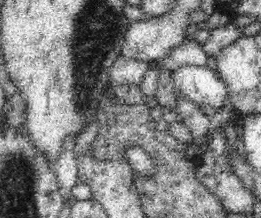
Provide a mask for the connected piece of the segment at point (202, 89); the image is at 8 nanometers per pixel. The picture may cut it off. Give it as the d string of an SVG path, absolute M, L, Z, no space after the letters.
M181 66L173 71L174 92L181 93L197 104L221 110L229 100L228 85L206 66Z

